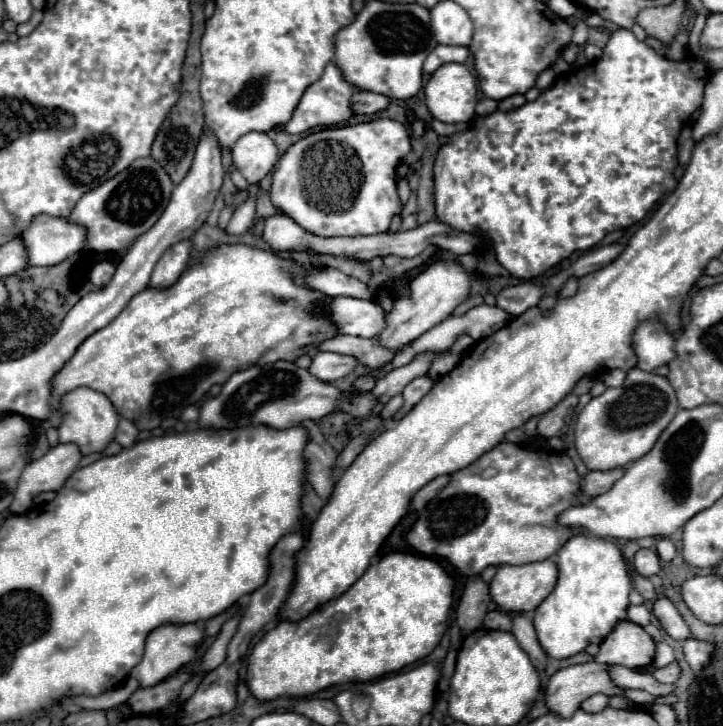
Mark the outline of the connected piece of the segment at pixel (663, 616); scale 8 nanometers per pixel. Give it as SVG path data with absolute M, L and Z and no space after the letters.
M665 597L657 599L655 605L653 605L653 613L655 613L655 617L659 619L661 627L667 631L669 637L679 639L679 641L691 637L689 627L685 625L685 621L683 621L683 617L679 615L677 607L675 607L669 599L665 599Z

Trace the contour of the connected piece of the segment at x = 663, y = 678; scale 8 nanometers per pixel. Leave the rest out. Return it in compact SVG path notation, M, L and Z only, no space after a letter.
M671 663L669 667L657 669L657 671L653 673L653 677L655 677L659 683L675 683L677 677L679 677L679 665L677 665L677 663Z

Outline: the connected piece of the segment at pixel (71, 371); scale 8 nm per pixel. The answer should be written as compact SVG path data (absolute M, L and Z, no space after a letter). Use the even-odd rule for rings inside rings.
M219 245L211 249L199 265L185 269L173 287L137 293L107 327L89 335L77 347L75 355L51 381L51 417L35 421L35 429L47 433L47 429L59 427L59 417L63 417L63 413L59 413L59 397L71 389L89 387L107 395L115 405L115 411L121 417L131 419L137 429L149 431L159 427L167 417L179 417L187 405L201 401L215 383L223 385L233 373L263 365L263 351L265 365L279 359L293 361L299 355L313 355L321 341L337 335L337 329L325 317L315 317L311 311L311 307L323 303L327 295L293 283L293 275L307 269L311 267L249 245ZM277 297L283 297L285 303L279 303Z

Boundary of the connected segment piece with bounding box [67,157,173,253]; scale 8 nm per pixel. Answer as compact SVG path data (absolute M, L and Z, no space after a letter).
M153 157L137 159L129 169L121 171L91 193L85 193L67 217L67 221L79 223L85 229L85 243L91 251L121 251L157 223L169 203L171 191L173 183L169 175Z

